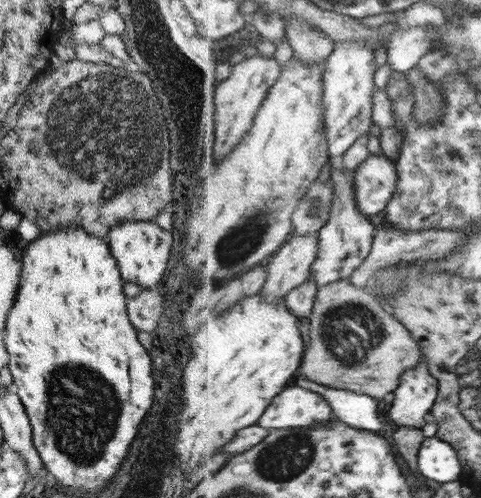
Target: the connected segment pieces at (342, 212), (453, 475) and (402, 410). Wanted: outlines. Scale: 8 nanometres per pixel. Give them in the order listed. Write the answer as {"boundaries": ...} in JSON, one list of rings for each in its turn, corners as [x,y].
{"boundaries":[[[[343,158],[332,160],[330,165],[331,179],[335,181],[335,195],[329,222],[319,231],[320,249],[318,259],[312,264],[311,277],[315,279],[318,286],[325,286],[332,282],[348,279],[358,266],[364,263],[374,243],[376,229],[371,224],[371,219],[359,210],[355,188],[350,183],[352,171],[350,167],[343,164]]],[[[425,437],[420,448],[419,470],[431,481],[455,482],[462,476],[463,465],[458,449],[439,437]]],[[[424,358],[418,366],[404,372],[388,414],[399,427],[421,428],[430,419],[438,402],[438,392],[438,380],[432,375]]]]}

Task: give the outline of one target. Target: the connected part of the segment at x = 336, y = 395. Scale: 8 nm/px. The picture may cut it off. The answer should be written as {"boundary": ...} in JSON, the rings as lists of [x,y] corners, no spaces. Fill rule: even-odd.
{"boundary":[[[305,377],[297,380],[299,386],[312,390],[331,405],[336,419],[346,422],[349,426],[373,432],[382,432],[383,422],[379,416],[379,400],[365,393],[347,389],[337,390]]]}

